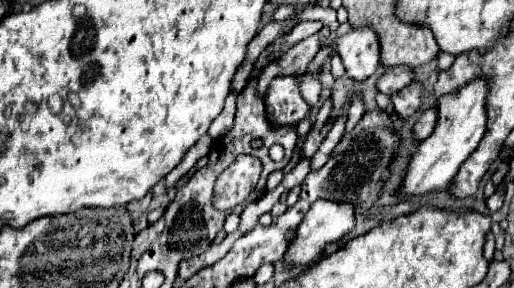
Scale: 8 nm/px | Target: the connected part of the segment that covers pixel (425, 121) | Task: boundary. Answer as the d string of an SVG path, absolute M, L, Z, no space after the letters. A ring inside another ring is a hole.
M427 108L427 110L421 114L419 122L417 122L415 128L413 128L413 132L415 132L415 136L417 136L419 140L425 140L427 136L431 136L431 132L435 130L435 124L437 124L437 116L439 116L437 108Z

